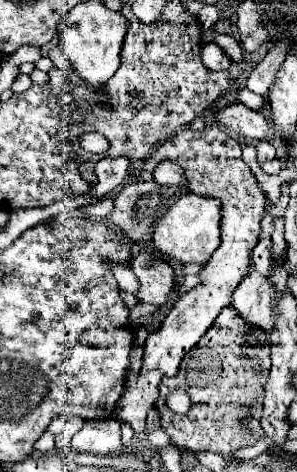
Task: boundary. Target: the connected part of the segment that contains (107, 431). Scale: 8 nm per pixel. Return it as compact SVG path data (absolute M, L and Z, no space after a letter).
M114 418L86 420L84 428L72 438L72 450L100 456L118 454L122 450L120 424Z

